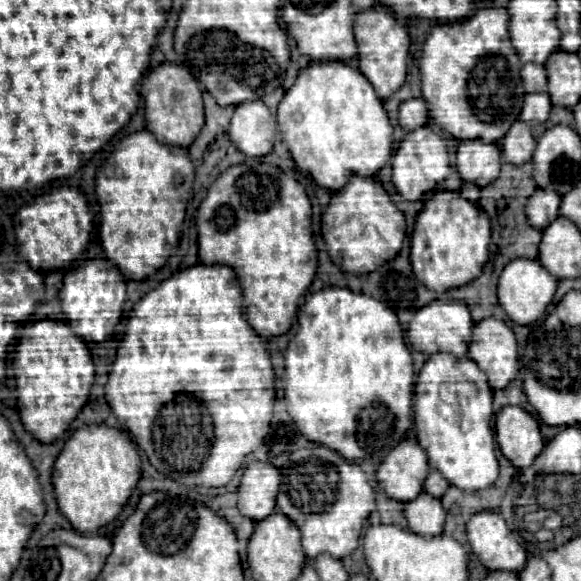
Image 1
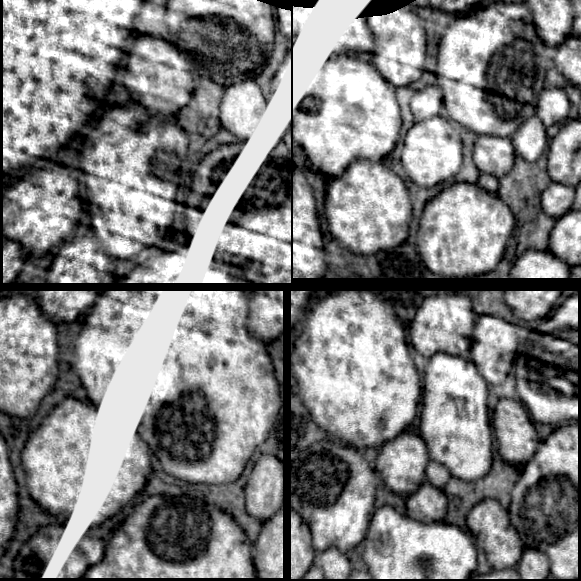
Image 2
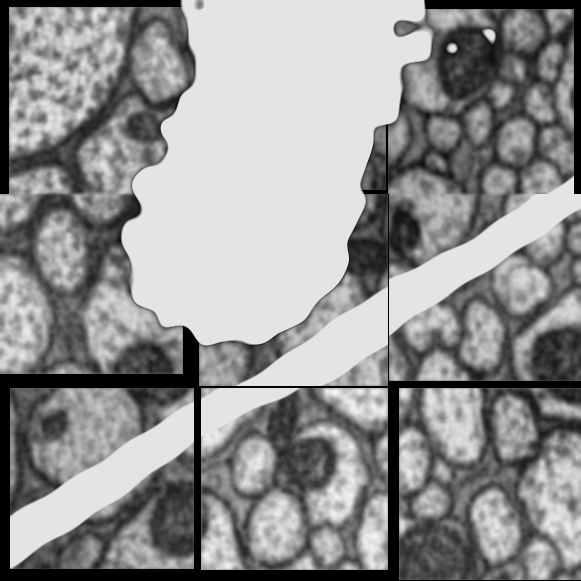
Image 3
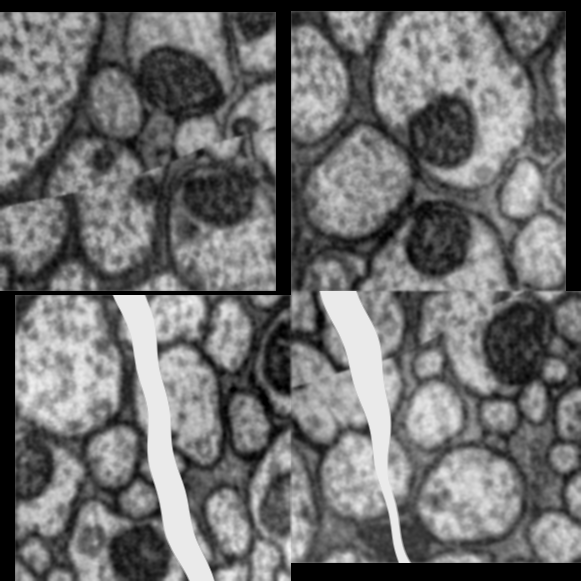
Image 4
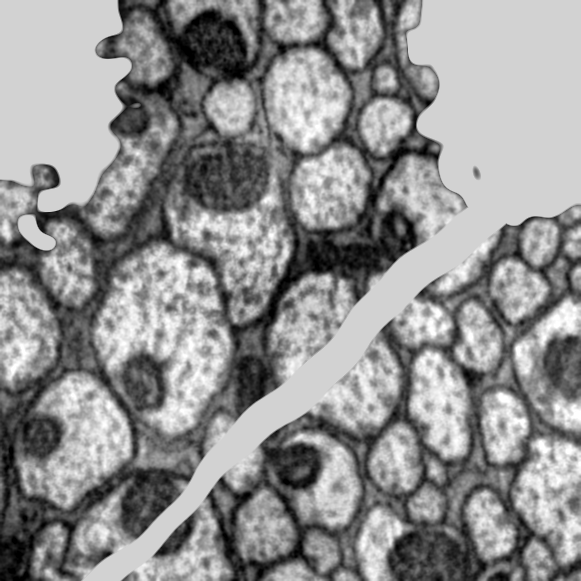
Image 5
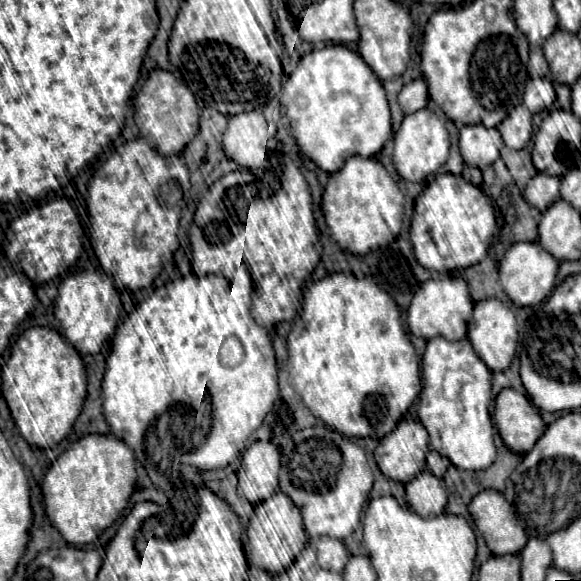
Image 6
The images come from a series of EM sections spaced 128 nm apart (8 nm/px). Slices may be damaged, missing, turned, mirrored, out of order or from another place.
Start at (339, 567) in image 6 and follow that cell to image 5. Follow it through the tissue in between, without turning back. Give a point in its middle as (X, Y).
(321, 549)

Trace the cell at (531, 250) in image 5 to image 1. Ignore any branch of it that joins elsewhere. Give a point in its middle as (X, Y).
(564, 253)

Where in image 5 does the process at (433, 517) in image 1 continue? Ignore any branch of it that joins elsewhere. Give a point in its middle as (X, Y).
(428, 506)

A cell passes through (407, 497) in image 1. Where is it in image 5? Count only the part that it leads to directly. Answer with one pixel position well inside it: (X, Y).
(395, 464)

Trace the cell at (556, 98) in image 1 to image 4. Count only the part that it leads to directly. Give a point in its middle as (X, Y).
(574, 319)

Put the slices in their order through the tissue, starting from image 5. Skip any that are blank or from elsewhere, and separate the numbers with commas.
5, 3, 4, 2, 6, 1

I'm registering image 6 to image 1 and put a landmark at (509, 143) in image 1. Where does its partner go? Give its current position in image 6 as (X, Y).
(513, 129)

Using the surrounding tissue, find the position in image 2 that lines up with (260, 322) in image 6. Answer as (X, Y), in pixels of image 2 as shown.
(260, 339)

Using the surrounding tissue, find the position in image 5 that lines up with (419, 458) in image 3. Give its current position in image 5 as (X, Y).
(414, 460)

